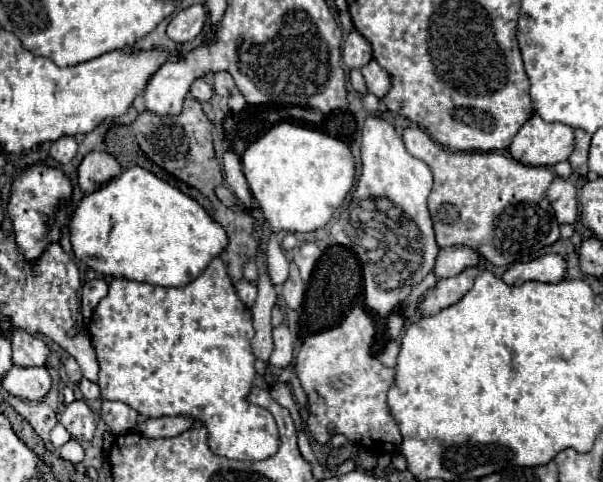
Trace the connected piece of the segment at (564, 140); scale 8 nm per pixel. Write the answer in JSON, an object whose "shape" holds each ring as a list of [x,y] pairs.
{"shape":[[[533,115],[513,137],[509,153],[525,165],[553,167],[567,161],[573,151],[573,129],[563,123],[545,123]]]}

